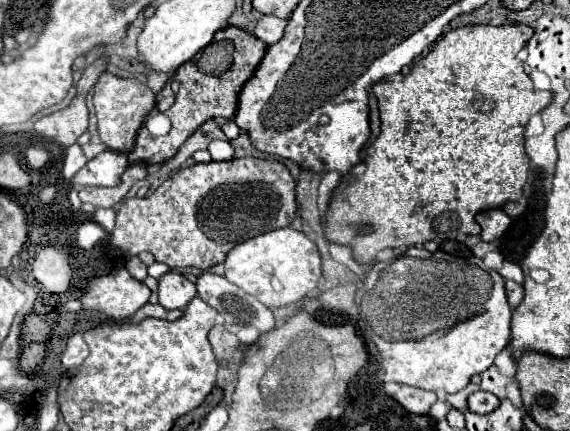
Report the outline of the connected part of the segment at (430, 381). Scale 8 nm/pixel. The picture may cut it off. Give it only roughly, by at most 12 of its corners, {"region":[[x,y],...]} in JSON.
{"region":[[492,270],[468,336],[374,342],[386,382],[460,392],[510,338]]}

